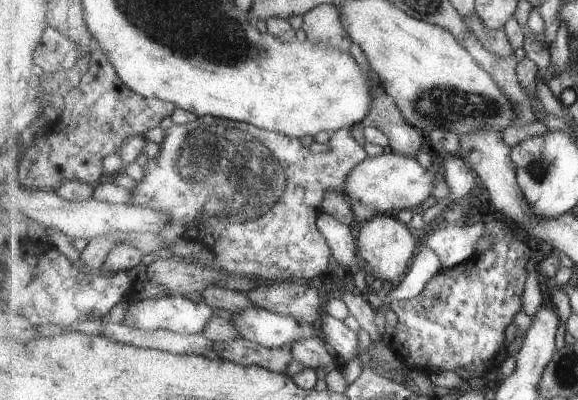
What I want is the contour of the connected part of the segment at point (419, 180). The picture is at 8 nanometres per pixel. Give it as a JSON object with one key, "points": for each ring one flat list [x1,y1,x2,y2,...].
{"points":[[390,149,376,157,368,157,358,164,346,182,343,194,350,202,366,205,378,214,393,214,406,209,418,211,418,206,434,194,434,186,438,184,438,178,444,177,444,174,446,168,443,161,440,166,434,164,428,170,418,160]]}

